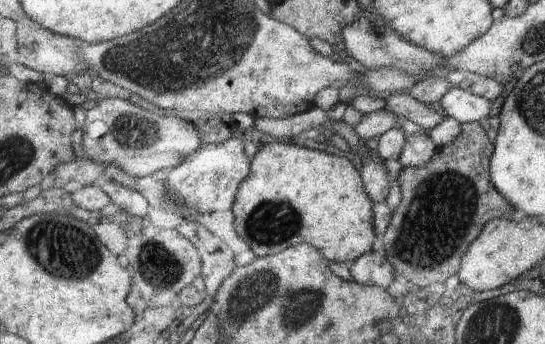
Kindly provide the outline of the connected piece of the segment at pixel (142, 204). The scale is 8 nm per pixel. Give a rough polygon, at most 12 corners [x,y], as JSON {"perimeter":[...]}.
{"perimeter":[[106,180],[104,192],[132,216],[144,218],[149,200],[124,184]]}

